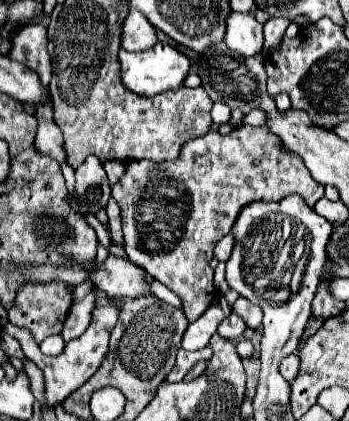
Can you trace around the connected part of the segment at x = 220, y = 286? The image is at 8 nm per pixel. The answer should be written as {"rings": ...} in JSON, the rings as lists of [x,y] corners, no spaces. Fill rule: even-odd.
{"rings":[[[219,263],[217,269],[215,269],[215,289],[219,293],[227,293],[229,291],[229,285],[225,281],[225,263]]]}

